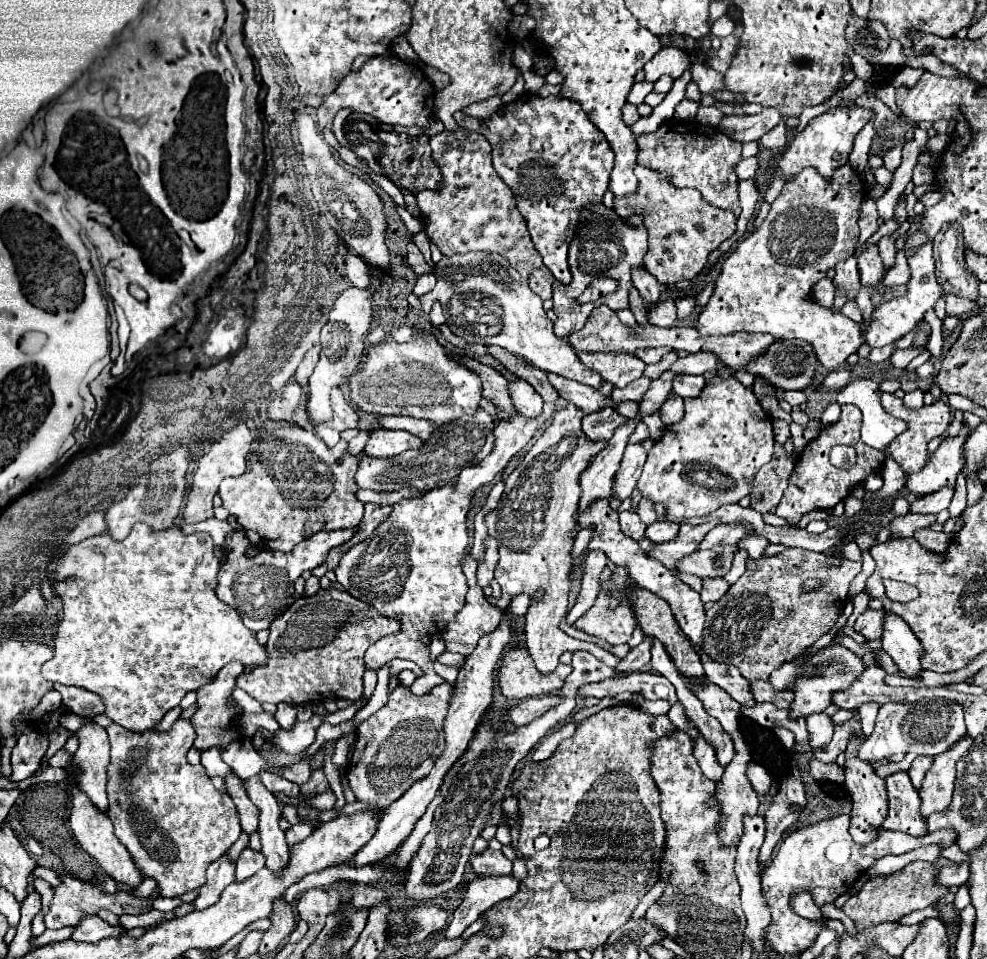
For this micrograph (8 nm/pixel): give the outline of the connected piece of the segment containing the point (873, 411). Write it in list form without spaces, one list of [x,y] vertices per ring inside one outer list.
[[[864,378],[854,380],[836,394],[838,404],[854,404],[862,412],[861,440],[864,444],[878,448],[880,452],[888,450],[888,444],[906,430],[906,422],[890,416],[880,404],[880,384],[876,380]]]

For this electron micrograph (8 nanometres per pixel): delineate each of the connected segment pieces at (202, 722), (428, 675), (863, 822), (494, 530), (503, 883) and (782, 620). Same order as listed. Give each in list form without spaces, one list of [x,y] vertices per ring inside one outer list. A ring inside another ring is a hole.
[[[232,662],[226,664],[214,682],[204,684],[198,690],[198,712],[190,718],[194,728],[196,728],[196,742],[194,746],[198,750],[208,750],[212,746],[220,746],[222,750],[232,742],[232,740],[240,740],[240,732],[238,732],[238,714],[242,712],[242,708],[228,708],[228,700],[232,700],[232,688],[236,686],[236,676],[240,676],[244,672],[244,664],[240,662]]]
[[[546,404],[538,422],[526,422],[522,416],[500,420],[494,428],[494,450],[478,466],[464,468],[452,486],[430,490],[418,498],[400,500],[392,506],[388,520],[382,522],[368,540],[362,540],[344,552],[334,570],[342,588],[350,596],[374,606],[382,616],[400,622],[398,634],[386,636],[366,650],[366,670],[380,670],[394,658],[412,660],[424,672],[411,686],[411,692],[418,696],[428,694],[437,684],[445,682],[436,674],[430,660],[430,640],[444,632],[446,624],[454,620],[456,612],[464,606],[468,584],[460,560],[470,552],[466,514],[470,510],[472,496],[504,470],[508,460],[532,440],[552,412],[554,404]],[[474,474],[478,474],[478,478]],[[380,534],[386,538],[380,538]]]
[[[854,736],[848,744],[848,758],[846,758],[846,790],[850,792],[852,798],[852,810],[850,810],[850,836],[858,842],[858,844],[870,844],[872,840],[878,838],[880,830],[884,828],[884,816],[888,814],[888,796],[886,796],[886,786],[884,780],[878,778],[874,774],[874,768],[870,766],[870,762],[862,762],[856,758],[856,752],[860,748],[860,740],[862,736]]]
[[[568,404],[554,414],[552,424],[542,432],[524,460],[504,482],[498,508],[486,516],[488,534],[498,540],[500,562],[494,578],[502,588],[499,599],[489,597],[488,600],[503,611],[507,609],[510,599],[520,592],[532,596],[532,604],[526,612],[526,648],[542,674],[550,674],[558,666],[558,658],[564,652],[592,652],[610,668],[614,668],[620,660],[604,648],[576,640],[558,628],[568,610],[568,568],[572,568],[572,556],[568,556],[568,552],[572,552],[572,540],[576,538],[574,514],[582,492],[580,474],[590,458],[606,446],[606,442],[590,442],[580,428],[580,420],[582,412],[574,404]],[[538,590],[544,590],[540,600],[534,598]]]
[[[478,876],[466,886],[462,904],[454,910],[452,922],[444,930],[444,938],[460,938],[464,930],[474,924],[488,908],[500,900],[508,900],[518,890],[514,876]]]
[[[788,548],[776,556],[746,560],[746,572],[728,592],[706,610],[704,636],[700,648],[724,664],[734,664],[740,674],[754,680],[768,680],[772,670],[784,662],[794,662],[838,620],[848,602],[848,586],[860,572],[862,564],[842,560],[840,568],[826,568],[826,554]],[[808,578],[822,580],[822,586],[804,594],[802,582]]]

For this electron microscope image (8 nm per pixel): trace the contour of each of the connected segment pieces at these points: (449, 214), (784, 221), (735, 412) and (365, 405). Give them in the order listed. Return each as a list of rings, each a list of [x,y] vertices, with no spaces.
[[[458,128],[456,132],[440,132],[430,138],[432,158],[440,164],[444,184],[438,190],[422,190],[416,196],[424,218],[424,230],[444,256],[464,254],[468,250],[486,250],[502,254],[512,268],[528,278],[532,292],[542,300],[552,298],[552,272],[544,266],[542,256],[534,248],[526,230],[526,220],[516,208],[512,190],[492,168],[492,146],[478,134]]]
[[[848,164],[834,172],[831,181],[826,181],[814,168],[804,168],[796,180],[786,184],[780,196],[772,202],[770,212],[762,226],[752,232],[746,240],[738,244],[738,248],[724,260],[722,274],[716,280],[714,294],[706,308],[700,314],[700,334],[734,334],[734,332],[762,332],[772,334],[774,338],[784,340],[806,340],[812,344],[816,360],[826,370],[838,370],[844,366],[846,358],[854,354],[860,346],[860,326],[846,318],[840,312],[832,312],[828,308],[812,302],[810,290],[812,286],[826,276],[836,262],[846,260],[854,252],[854,244],[858,240],[858,210],[864,200],[866,188],[858,172],[854,172]]]
[[[718,376],[710,378],[700,398],[684,400],[686,416],[664,430],[664,438],[652,446],[648,460],[644,464],[638,488],[652,502],[666,504],[666,516],[672,522],[682,522],[684,518],[710,516],[724,504],[736,504],[752,490],[752,478],[756,472],[768,464],[774,454],[774,432],[772,418],[762,410],[752,386],[742,386],[736,378],[720,380]]]
[[[414,336],[402,344],[388,338],[366,350],[360,370],[352,374],[350,398],[368,414],[402,414],[442,426],[476,412],[482,384],[472,370],[452,360],[434,336]]]

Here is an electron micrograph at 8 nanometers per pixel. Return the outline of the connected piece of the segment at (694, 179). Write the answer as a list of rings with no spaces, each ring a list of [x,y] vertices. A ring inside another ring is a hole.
[[[672,122],[660,124],[656,132],[642,134],[636,138],[638,142],[638,164],[652,168],[656,172],[668,172],[672,184],[678,188],[696,188],[702,196],[716,208],[732,210],[740,216],[738,202],[738,178],[734,166],[742,160],[742,144],[722,134],[718,128],[702,126],[702,124],[684,124],[674,126]]]

